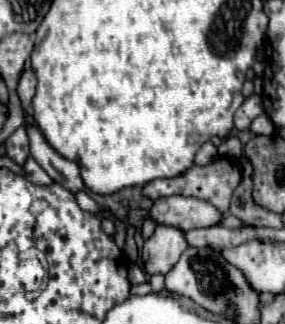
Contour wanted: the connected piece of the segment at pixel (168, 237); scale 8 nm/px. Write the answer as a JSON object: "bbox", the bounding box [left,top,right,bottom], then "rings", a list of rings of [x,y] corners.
{"bbox":[141,226,187,274],"rings":[[[157,226],[153,236],[145,240],[141,258],[145,264],[145,270],[153,274],[167,274],[171,266],[179,260],[179,256],[187,250],[187,242],[183,238],[183,232],[171,226]]]}

